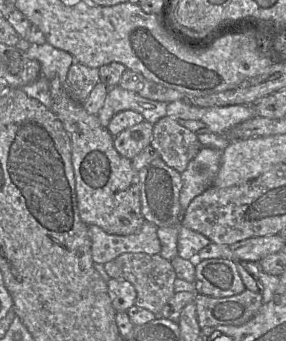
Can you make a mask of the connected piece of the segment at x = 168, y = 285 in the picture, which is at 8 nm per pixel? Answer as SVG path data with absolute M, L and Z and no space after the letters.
M125 253L103 264L111 278L129 281L136 289L137 297L135 305L145 308L158 315L164 305L175 294L174 282L177 278L170 261L160 254Z

